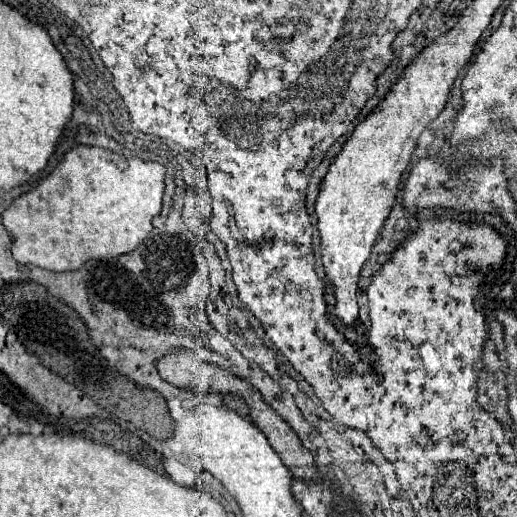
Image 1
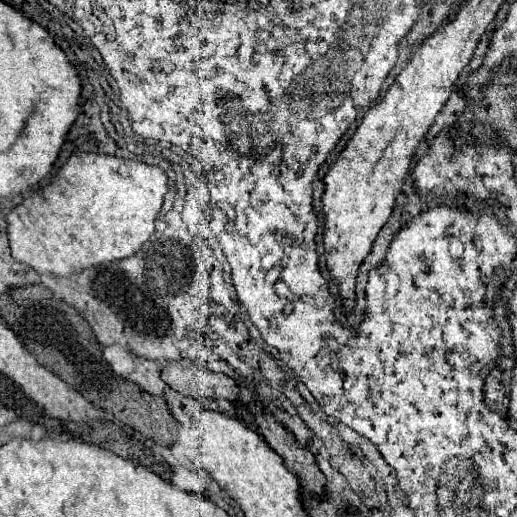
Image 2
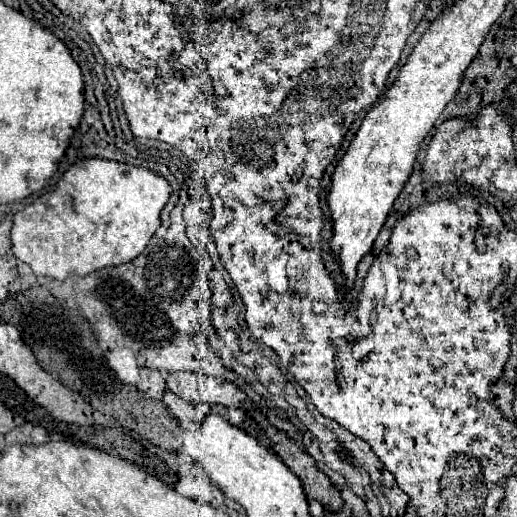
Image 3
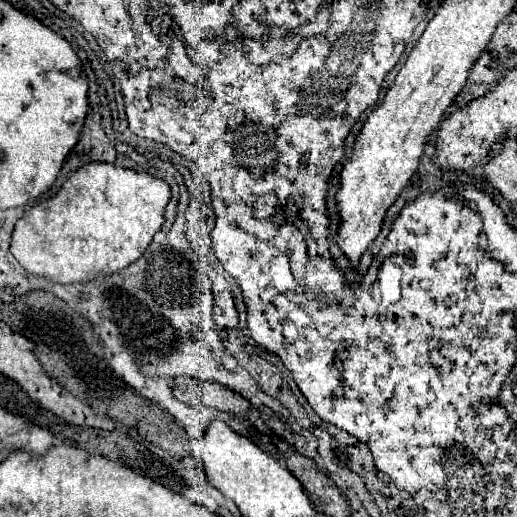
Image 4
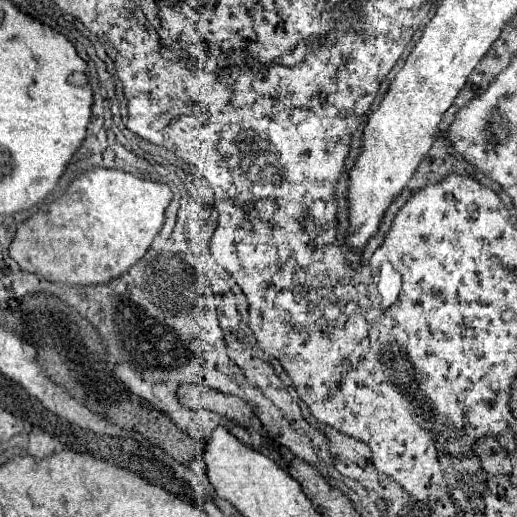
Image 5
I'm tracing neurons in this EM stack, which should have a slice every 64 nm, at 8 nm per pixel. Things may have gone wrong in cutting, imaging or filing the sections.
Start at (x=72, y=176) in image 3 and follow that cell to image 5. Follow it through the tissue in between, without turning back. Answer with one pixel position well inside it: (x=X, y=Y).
(x=102, y=226)

